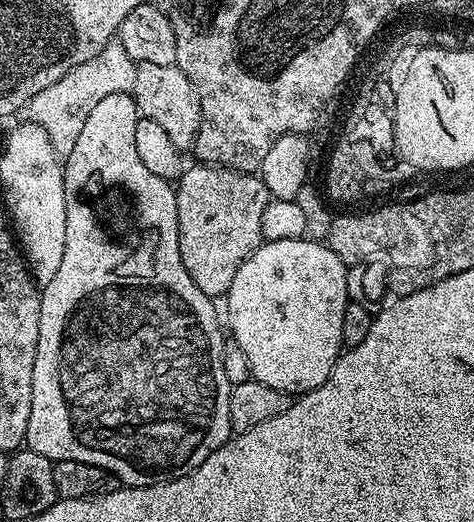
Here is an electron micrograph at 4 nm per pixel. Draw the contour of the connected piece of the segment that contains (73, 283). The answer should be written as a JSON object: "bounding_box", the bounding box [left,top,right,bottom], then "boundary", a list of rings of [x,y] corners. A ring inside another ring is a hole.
{"bounding_box":[24,94,231,486],"boundary":[[[132,94],[107,96],[95,104],[75,148],[63,159],[65,171],[65,195],[67,196],[67,248],[63,248],[63,261],[59,272],[41,290],[39,308],[39,344],[35,352],[35,368],[31,388],[31,420],[27,420],[27,436],[24,445],[47,456],[53,463],[59,460],[83,460],[83,464],[95,464],[111,472],[121,483],[127,486],[150,486],[156,482],[175,480],[187,476],[211,452],[215,452],[231,437],[229,428],[229,392],[230,384],[227,372],[223,372],[223,344],[226,335],[221,334],[223,322],[217,319],[214,299],[209,298],[191,280],[187,268],[183,268],[183,256],[179,256],[179,220],[177,219],[177,191],[170,179],[155,176],[139,160],[135,149],[135,128],[139,121],[137,105]]]}

